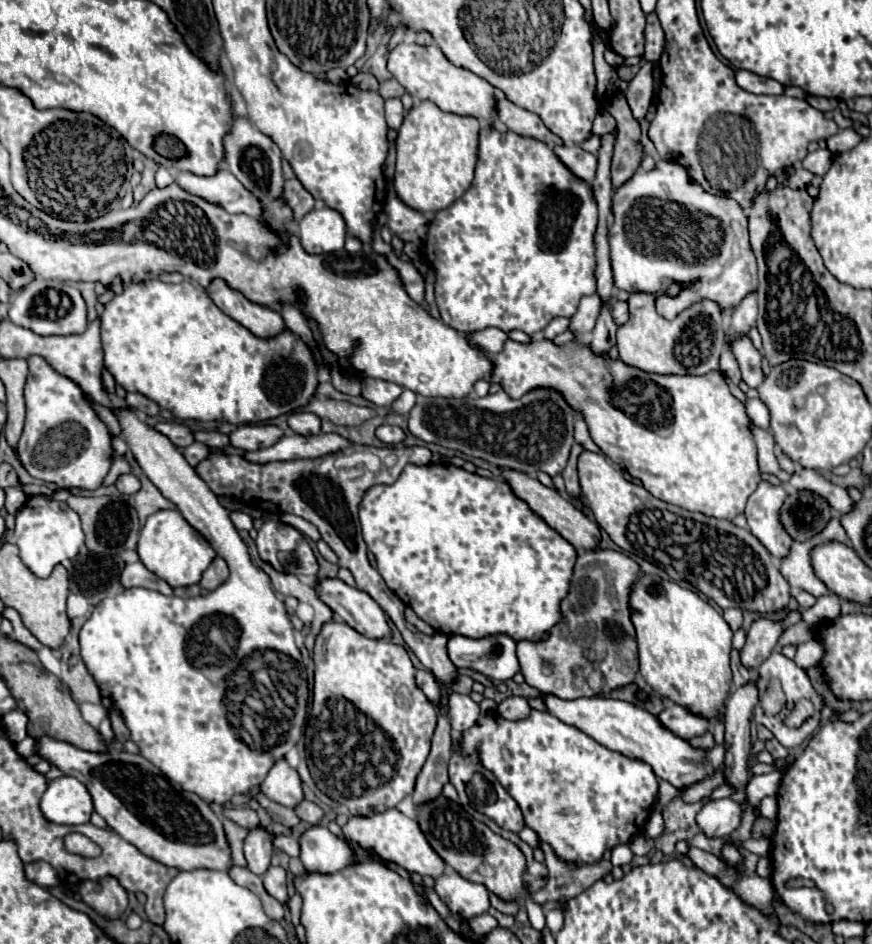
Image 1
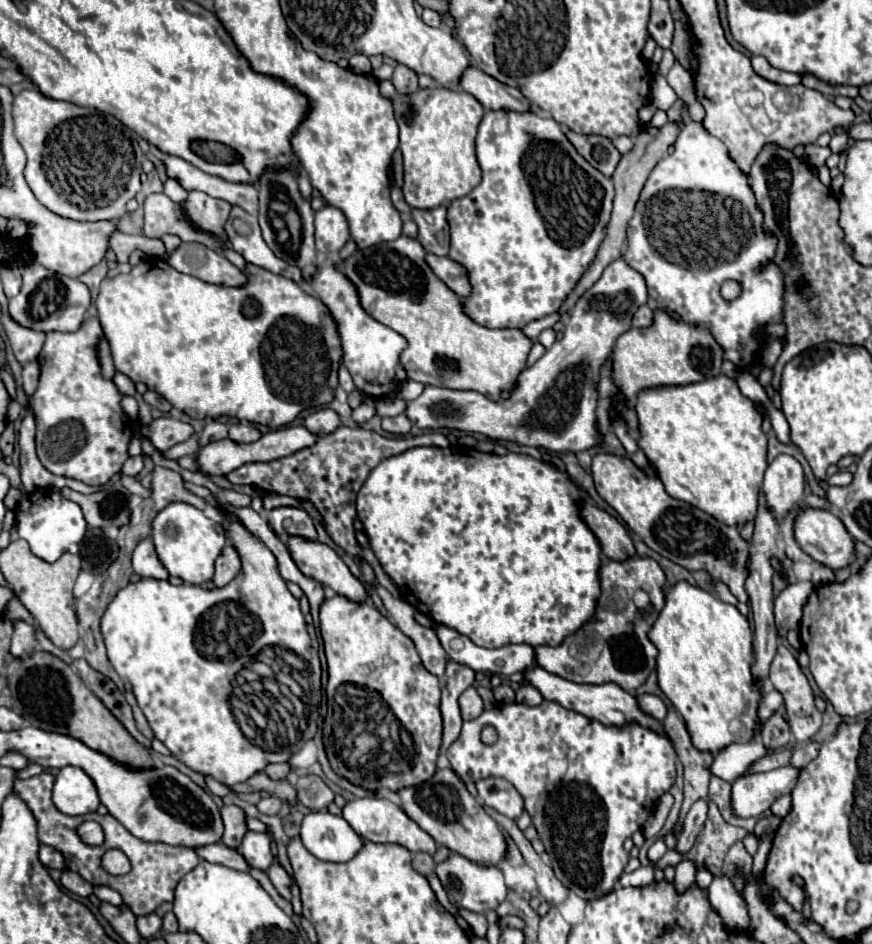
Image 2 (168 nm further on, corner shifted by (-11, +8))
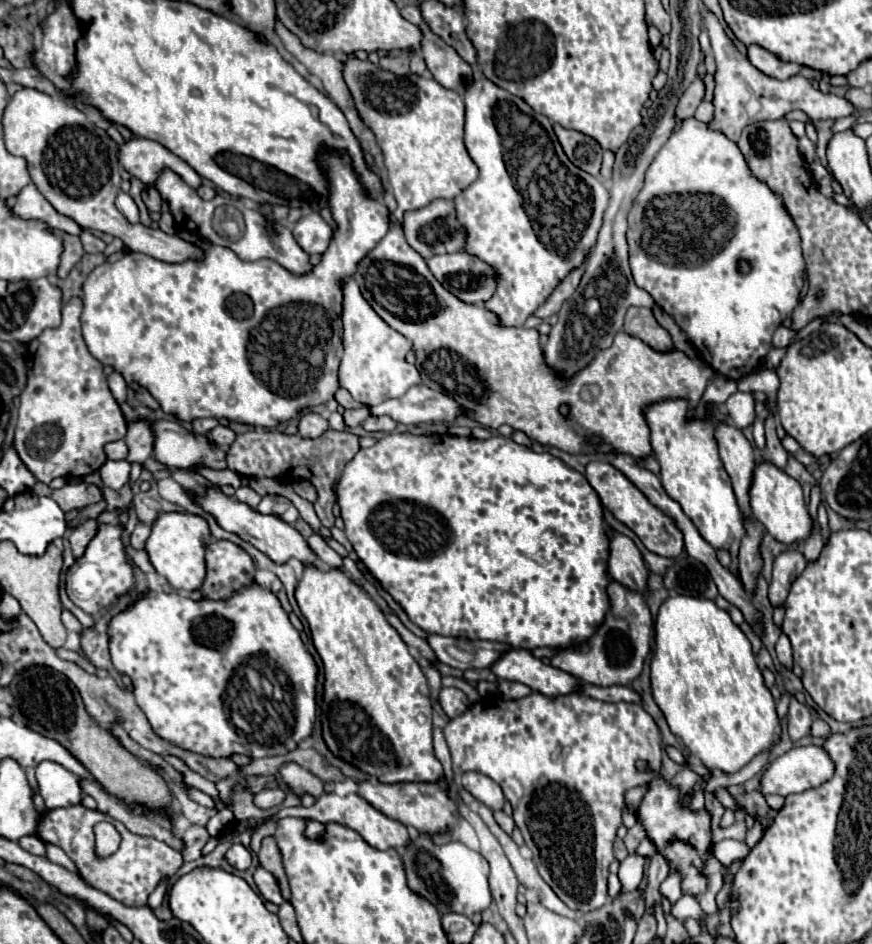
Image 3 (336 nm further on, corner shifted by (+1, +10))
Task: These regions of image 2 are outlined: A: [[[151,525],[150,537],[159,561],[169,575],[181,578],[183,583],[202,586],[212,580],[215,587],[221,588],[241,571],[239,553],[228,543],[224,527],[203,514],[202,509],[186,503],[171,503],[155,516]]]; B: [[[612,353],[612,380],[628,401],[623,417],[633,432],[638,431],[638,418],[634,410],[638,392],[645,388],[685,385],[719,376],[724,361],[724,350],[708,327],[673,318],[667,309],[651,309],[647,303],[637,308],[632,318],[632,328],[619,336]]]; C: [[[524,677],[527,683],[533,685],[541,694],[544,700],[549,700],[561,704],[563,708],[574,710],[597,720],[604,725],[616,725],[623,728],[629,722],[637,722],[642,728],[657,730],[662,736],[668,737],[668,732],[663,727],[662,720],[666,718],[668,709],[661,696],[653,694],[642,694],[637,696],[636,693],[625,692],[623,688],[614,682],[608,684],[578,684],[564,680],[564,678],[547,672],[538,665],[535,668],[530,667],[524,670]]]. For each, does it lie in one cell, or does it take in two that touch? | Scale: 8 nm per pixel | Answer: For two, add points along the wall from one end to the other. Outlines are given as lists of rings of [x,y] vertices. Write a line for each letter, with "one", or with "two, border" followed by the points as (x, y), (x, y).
A: two, border (227, 542), (216, 557), (212, 579)
B: two, border (654, 309), (650, 324), (645, 327), (632, 327)
C: two, border (636, 695), (635, 700), (639, 708), (646, 714), (652, 715), (661, 721)

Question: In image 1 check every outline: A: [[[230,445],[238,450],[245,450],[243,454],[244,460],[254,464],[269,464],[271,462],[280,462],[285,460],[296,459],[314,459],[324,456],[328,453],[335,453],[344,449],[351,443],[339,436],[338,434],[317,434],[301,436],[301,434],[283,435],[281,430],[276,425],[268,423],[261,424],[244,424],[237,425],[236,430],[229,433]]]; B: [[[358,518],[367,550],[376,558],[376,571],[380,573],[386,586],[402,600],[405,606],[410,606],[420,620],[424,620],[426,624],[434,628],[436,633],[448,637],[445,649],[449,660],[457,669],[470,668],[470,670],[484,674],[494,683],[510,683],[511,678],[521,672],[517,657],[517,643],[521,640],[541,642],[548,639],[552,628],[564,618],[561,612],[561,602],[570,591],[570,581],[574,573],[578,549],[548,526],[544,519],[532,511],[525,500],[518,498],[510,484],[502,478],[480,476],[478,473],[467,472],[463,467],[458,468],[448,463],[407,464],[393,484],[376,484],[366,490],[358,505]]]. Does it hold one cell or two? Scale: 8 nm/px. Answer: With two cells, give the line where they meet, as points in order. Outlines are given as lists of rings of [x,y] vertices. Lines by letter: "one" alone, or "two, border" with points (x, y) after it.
A: two, border (282, 434), (276, 441), (266, 447), (246, 451)
B: two, border (447, 636), (459, 634), (469, 638), (482, 638), (503, 633), (517, 642)

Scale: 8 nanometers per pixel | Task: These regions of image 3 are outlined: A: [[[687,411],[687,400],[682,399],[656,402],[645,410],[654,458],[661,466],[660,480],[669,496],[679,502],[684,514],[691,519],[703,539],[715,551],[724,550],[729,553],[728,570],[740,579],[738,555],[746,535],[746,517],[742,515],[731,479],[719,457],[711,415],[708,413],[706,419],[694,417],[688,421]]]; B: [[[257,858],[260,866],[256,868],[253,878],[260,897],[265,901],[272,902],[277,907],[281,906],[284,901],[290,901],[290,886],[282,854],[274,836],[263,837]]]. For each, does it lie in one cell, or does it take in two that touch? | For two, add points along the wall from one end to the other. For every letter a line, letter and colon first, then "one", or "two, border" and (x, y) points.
A: one
B: two, border (260, 865), (274, 877), (278, 884), (280, 895), (284, 900)

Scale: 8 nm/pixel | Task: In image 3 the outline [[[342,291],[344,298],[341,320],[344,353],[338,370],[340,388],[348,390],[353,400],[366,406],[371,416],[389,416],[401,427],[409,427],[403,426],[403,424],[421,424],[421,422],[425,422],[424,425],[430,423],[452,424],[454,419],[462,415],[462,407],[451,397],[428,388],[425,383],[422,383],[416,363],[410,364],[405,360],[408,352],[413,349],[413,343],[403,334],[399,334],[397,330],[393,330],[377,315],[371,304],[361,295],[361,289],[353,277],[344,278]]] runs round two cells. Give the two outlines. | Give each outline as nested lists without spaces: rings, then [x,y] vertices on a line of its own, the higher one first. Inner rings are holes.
[[[353,277],[344,278],[342,291],[344,353],[338,370],[340,388],[348,390],[353,400],[363,406],[375,406],[399,398],[412,386],[422,384],[416,363],[410,364],[405,360],[408,352],[413,349],[413,343],[377,315],[361,295],[361,289]]]
[[[425,383],[412,386],[399,398],[392,398],[379,403],[379,405],[366,406],[366,408],[371,416],[389,416],[392,420],[398,422],[401,427],[409,427],[403,426],[403,424],[421,424],[421,422],[425,422],[424,425],[430,423],[452,424],[454,419],[462,415],[462,407],[458,402],[453,401],[451,397],[445,394],[441,394],[441,392],[428,388]]]

